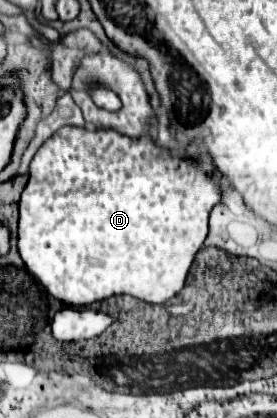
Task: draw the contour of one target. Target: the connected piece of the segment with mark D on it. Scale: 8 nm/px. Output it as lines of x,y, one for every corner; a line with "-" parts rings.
64,126
37,150
37,154
31,160
29,182
19,202
19,240
17,240
19,254
23,256
27,270
45,286
45,290
65,304
87,306
115,294
129,294
149,304
165,304
183,288
193,256
205,242
209,212
219,200
221,200
219,184
213,182
205,172
197,170
195,160
191,160
189,156
177,158
171,152
163,152
151,138
123,138
119,132
109,128
89,130
89,128
77,128
77,126

